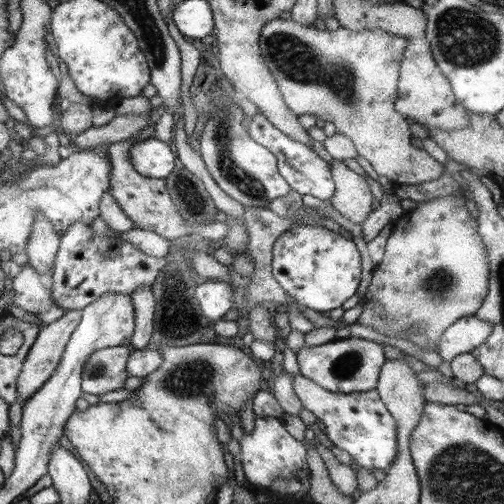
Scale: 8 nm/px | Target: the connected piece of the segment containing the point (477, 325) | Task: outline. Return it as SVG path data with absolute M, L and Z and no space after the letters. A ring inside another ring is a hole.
M475 315L458 318L450 324L443 332L437 342L437 352L441 363L437 366L439 373L445 378L450 374L449 361L457 354L470 353L477 345L483 344L485 338L489 336L490 328L487 321L477 319Z

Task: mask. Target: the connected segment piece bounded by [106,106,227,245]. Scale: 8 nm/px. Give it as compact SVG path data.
M163 106L156 109L153 108L151 115L149 115L149 123L147 123L145 129L137 131L133 137L127 140L121 140L108 146L106 153L110 159L111 170L109 188L106 192L109 192L109 196L119 205L119 208L127 215L127 218L133 221L133 227L155 232L158 237L166 238L168 241L189 234L199 234L199 236L203 237L203 240L212 241L215 245L220 244L220 240L227 233L227 224L215 220L207 224L185 225L181 216L177 214L175 206L171 204L171 197L167 194L164 179L141 176L135 172L133 165L129 163L128 149L134 143L140 142L139 140L147 140L147 138L153 137L153 124L159 118L159 114L163 114L163 110L165 110Z

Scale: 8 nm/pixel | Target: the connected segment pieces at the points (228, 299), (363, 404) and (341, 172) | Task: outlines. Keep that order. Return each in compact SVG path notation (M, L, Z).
M199 280L194 298L205 318L216 321L233 305L233 288L218 280Z
M301 374L289 375L293 392L302 408L309 410L317 418L317 423L324 426L325 434L333 446L345 450L353 458L354 467L363 467L369 472L372 472L373 468L385 472L397 453L397 424L381 402L377 390L358 393L329 392Z
M334 160L330 165L334 182L333 194L329 196L331 206L353 224L361 224L371 212L371 192L365 179L351 171L343 161Z

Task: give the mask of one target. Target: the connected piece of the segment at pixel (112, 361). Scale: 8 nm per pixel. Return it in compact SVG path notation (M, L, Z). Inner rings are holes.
M121 345L93 350L79 372L82 392L99 396L120 389L128 377L125 366L129 353Z

